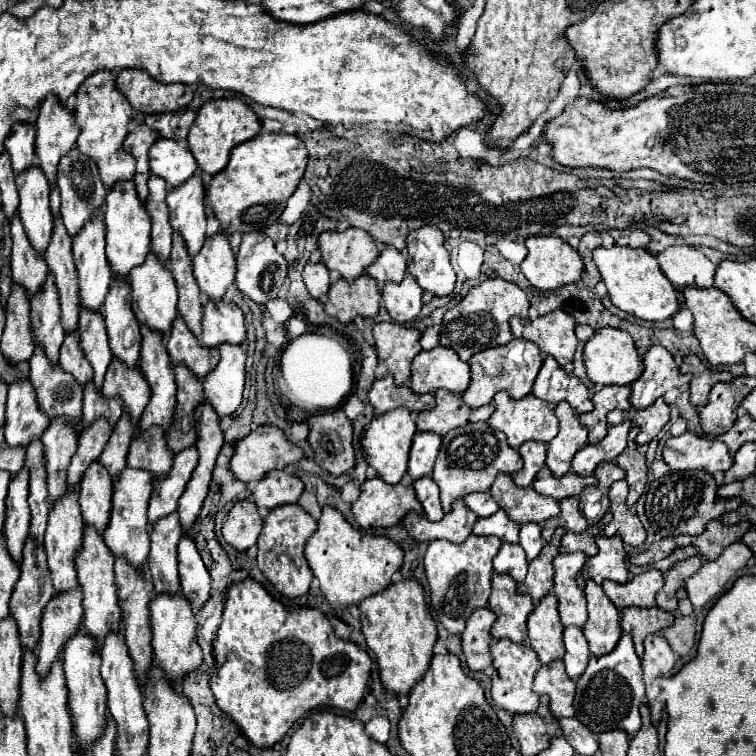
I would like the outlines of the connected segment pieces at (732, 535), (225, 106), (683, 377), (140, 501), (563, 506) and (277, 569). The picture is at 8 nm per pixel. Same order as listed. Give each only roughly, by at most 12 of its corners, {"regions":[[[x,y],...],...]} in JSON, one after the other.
{"regions":[[[720,520],[706,524],[694,538],[704,560],[714,560],[728,544],[742,540],[750,522],[724,526]],[[240,98],[206,102],[188,146],[206,174],[262,130]],[[664,346],[644,354],[644,374],[630,384],[638,410],[673,388],[688,388]],[[148,470],[114,482],[104,542],[142,568],[150,550]],[[578,498],[560,500],[560,524],[570,532],[584,532],[586,518]],[[274,508],[256,542],[258,568],[286,598],[304,596],[304,544],[316,520]]]}

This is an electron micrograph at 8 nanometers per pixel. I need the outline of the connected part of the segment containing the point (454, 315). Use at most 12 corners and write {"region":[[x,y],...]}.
{"region":[[490,278],[444,314],[440,344],[468,360],[508,344],[530,302]]}

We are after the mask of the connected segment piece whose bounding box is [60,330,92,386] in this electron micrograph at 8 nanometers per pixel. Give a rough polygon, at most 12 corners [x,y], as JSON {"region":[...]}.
{"region":[[66,332],[60,366],[82,386],[92,368],[80,350],[80,336]]}

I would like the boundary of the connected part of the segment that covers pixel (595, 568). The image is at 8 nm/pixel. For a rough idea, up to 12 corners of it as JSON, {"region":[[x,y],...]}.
{"region":[[596,536],[600,552],[586,560],[586,580],[626,582],[626,552],[620,536]]}

